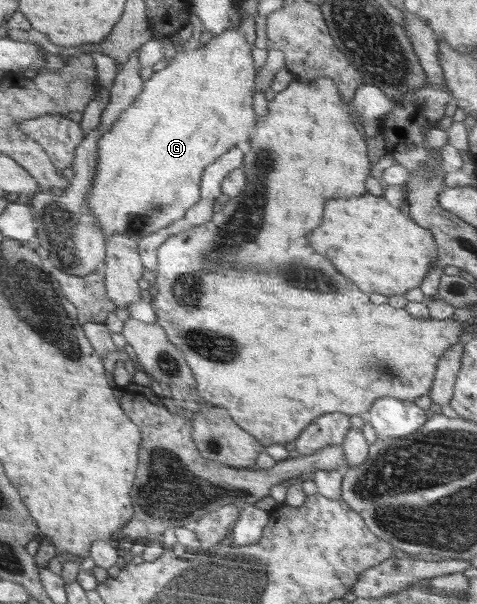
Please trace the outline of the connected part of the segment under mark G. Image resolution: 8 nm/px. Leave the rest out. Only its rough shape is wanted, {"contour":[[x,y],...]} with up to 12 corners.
{"contour":[[231,28],[177,53],[99,139],[86,203],[139,242],[256,126]]}

